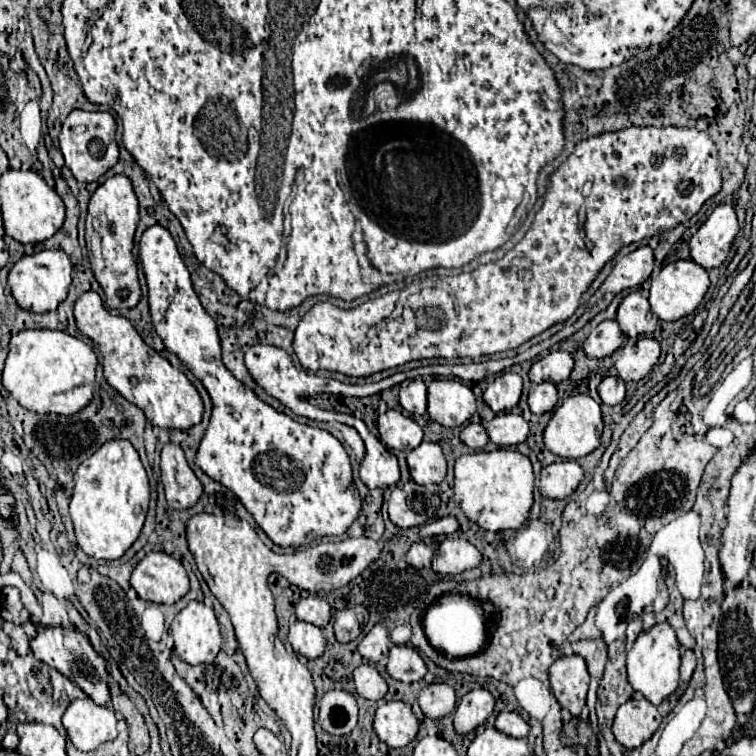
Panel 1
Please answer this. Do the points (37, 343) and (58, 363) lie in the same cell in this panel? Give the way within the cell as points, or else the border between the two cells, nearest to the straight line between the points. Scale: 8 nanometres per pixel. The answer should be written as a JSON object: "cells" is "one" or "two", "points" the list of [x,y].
{"cells":"one","points":[[57,364]]}

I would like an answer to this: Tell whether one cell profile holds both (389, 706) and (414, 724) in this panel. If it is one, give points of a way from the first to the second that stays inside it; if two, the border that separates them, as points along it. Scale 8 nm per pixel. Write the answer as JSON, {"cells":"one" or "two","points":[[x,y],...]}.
{"cells":"one","points":[[397,722]]}

